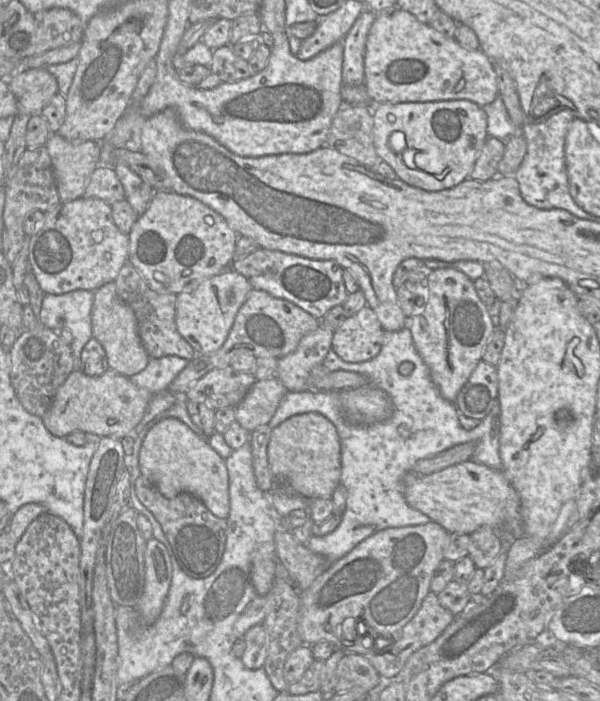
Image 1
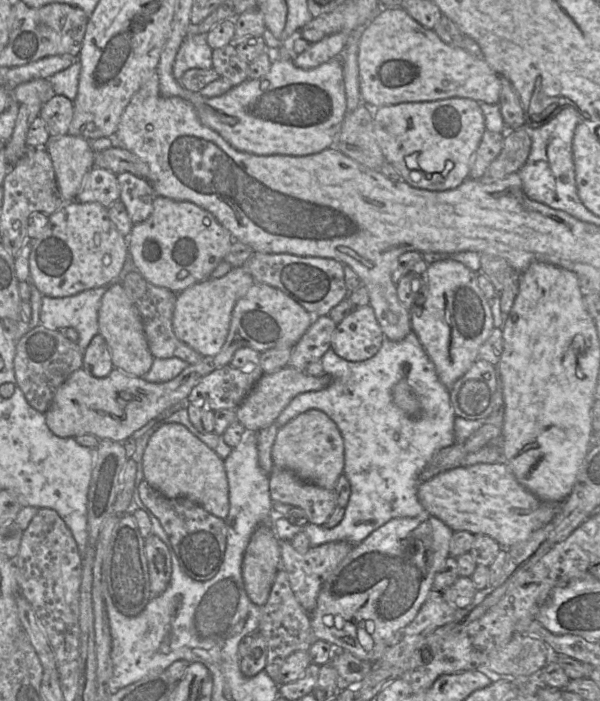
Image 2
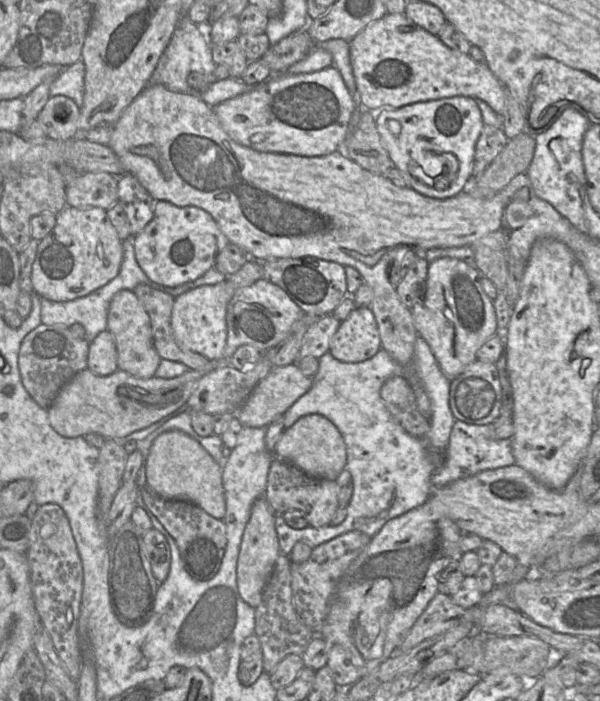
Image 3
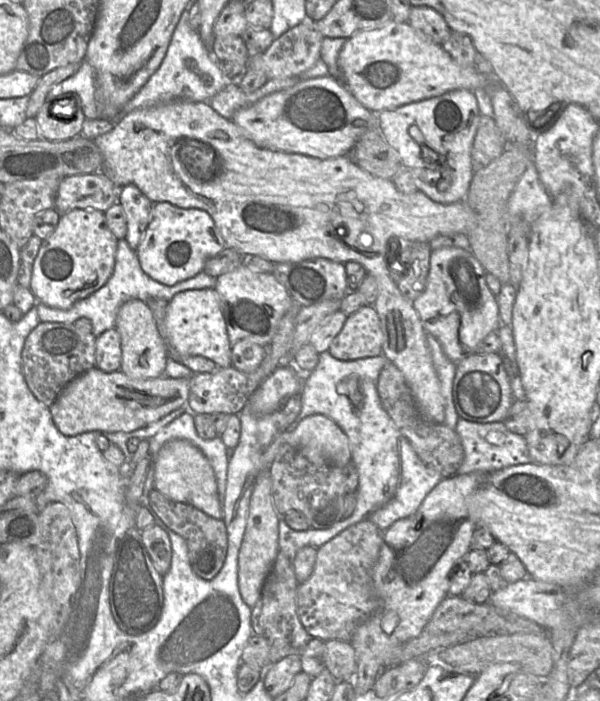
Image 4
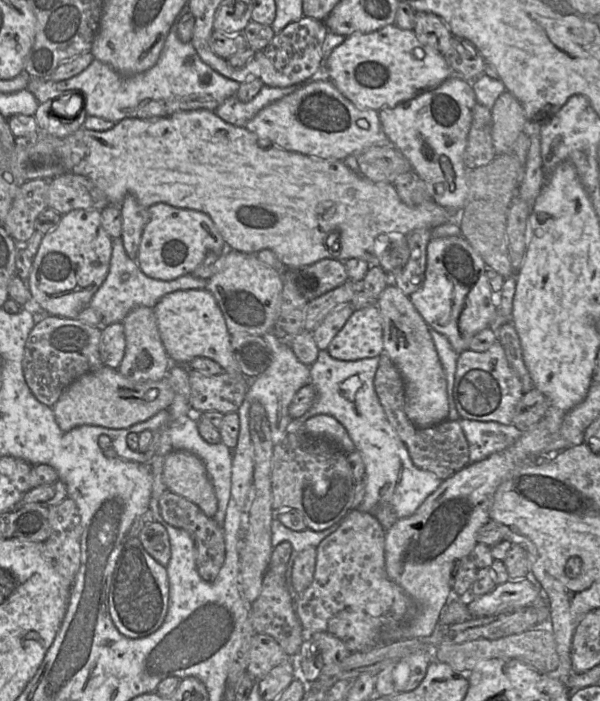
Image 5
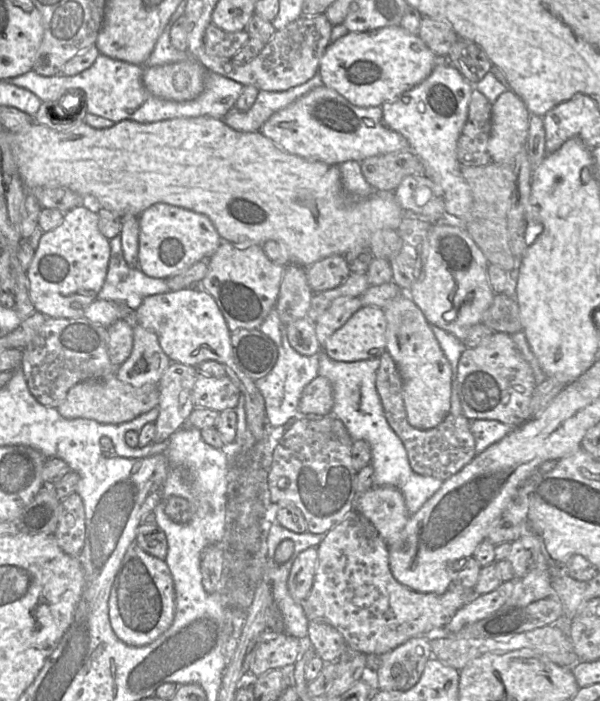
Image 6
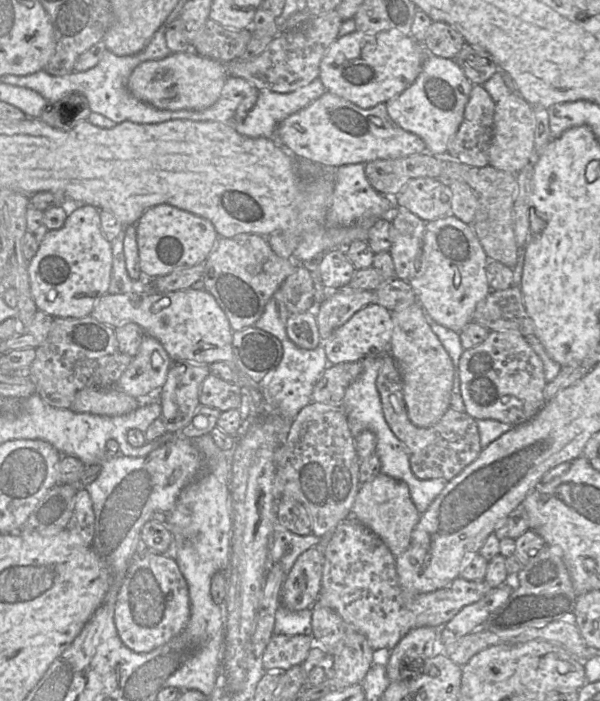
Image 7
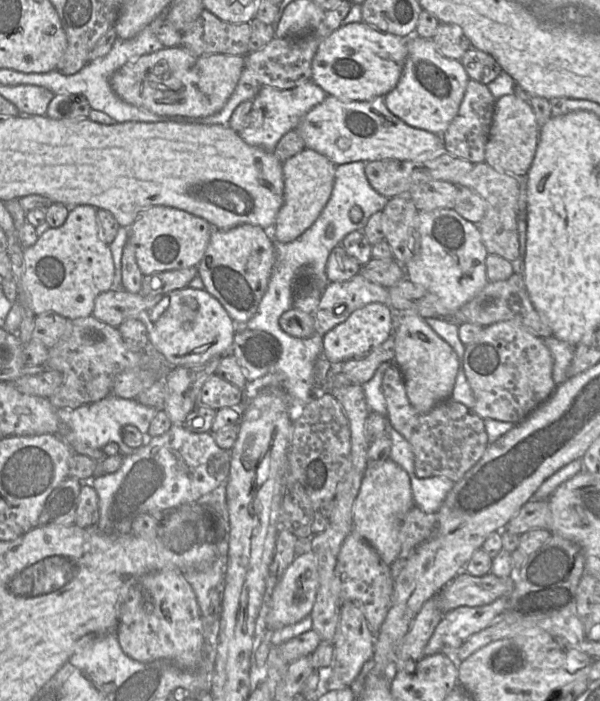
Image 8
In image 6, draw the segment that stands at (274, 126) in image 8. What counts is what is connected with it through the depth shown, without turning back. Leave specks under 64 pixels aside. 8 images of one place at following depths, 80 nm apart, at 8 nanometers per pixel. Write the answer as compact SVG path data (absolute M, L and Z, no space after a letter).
M318 72L310 80L285 91L259 91L253 106L247 111L232 108L222 120L231 128L242 132L260 131L263 124L277 111L285 108L314 88L324 85Z

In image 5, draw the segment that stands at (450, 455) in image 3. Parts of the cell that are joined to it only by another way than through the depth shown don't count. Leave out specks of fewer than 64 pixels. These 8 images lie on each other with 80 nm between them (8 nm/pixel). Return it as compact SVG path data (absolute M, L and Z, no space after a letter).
M460 419L460 426L469 445L469 462L473 464L511 446L522 432L514 425Z

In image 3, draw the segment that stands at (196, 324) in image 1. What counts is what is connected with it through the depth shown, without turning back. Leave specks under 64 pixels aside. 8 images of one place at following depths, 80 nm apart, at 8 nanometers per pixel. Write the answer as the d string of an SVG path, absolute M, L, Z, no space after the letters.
M250 258L237 272L214 285L192 288L177 297L171 314L171 329L184 349L202 354L210 361L221 361L227 339L227 306L238 288L249 286L263 277L262 263Z

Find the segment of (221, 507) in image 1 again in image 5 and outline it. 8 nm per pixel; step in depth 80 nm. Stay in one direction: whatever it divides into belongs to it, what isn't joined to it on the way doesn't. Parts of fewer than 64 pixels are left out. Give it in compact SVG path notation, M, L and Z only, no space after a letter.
M175 450L164 459L163 481L167 490L199 507L207 516L217 512L213 484L203 461L187 450Z

